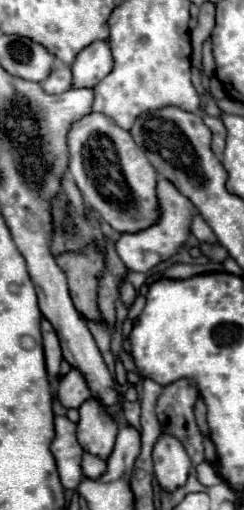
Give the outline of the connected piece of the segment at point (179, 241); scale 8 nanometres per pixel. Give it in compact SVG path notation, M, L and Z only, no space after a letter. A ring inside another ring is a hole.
M158 180L158 200L160 200L160 210L162 210L160 222L148 230L136 232L136 234L122 234L120 240L116 242L116 252L128 270L150 272L158 262L174 256L188 238L190 218L196 214L196 208L190 204L190 200L186 196L182 196L174 188L174 184L168 180Z

